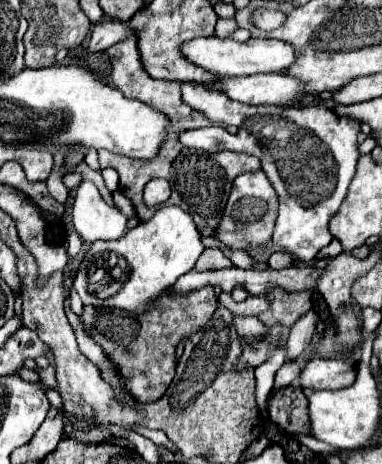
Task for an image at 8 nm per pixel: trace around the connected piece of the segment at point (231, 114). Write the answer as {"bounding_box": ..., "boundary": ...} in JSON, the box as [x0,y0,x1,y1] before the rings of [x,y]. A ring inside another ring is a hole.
{"bounding_box":[182,82,360,262],"boundary":[[[182,82],[182,102],[202,112],[214,124],[234,124],[248,128],[256,138],[262,154],[262,170],[270,178],[274,190],[280,196],[280,214],[272,244],[290,252],[294,260],[310,262],[316,254],[332,242],[328,228],[330,218],[340,210],[348,194],[348,186],[356,174],[360,152],[356,150],[360,120],[348,116],[336,116],[324,104],[316,106],[248,106],[226,98],[224,92],[212,90],[202,84]]]}

